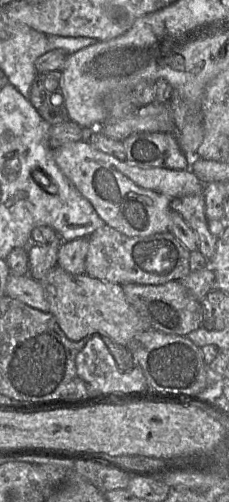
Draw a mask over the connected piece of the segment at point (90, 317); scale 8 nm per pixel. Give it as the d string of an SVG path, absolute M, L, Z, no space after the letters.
M57 266L38 280L49 303L49 312L72 341L80 341L91 333L101 333L113 342L126 346L138 333L145 331L145 321L127 301L122 286L102 281L87 274L74 275Z

